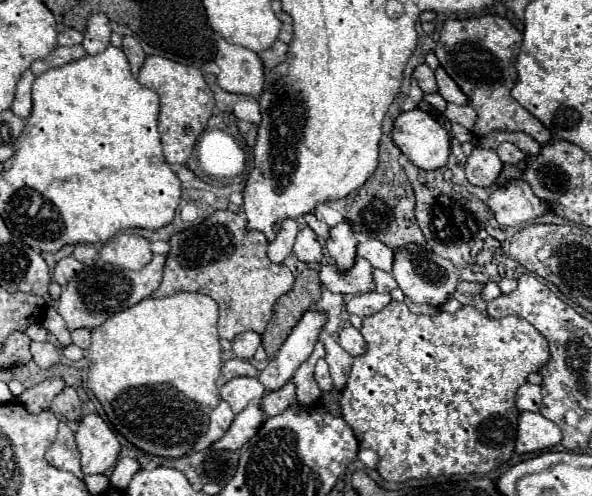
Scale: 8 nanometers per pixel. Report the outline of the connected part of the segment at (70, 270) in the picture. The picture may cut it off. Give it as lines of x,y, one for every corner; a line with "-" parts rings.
68,256
68,258
64,258
64,260
60,260
56,264
56,268
54,268
54,280
60,286
66,286
70,282
70,278
76,276
80,270
82,270
82,264
74,256

